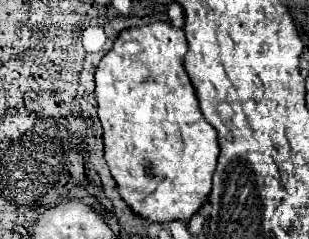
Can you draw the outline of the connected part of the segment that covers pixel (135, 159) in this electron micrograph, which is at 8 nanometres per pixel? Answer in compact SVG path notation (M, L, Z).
M157 21L143 29L121 31L113 49L101 59L95 71L95 95L103 125L107 165L123 201L133 213L151 223L187 223L207 201L211 177L217 165L217 131L213 131L213 127L201 115L193 83L183 65L185 53L185 33L175 29L171 23Z

